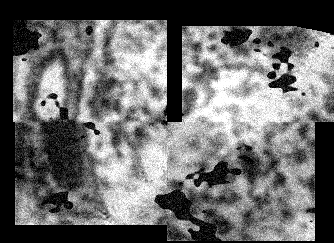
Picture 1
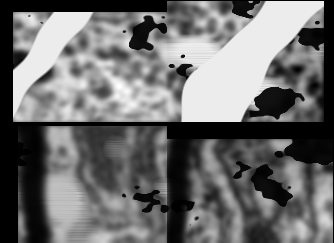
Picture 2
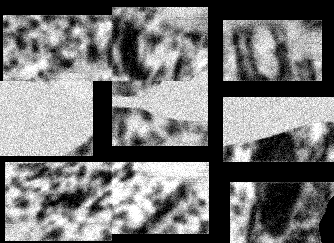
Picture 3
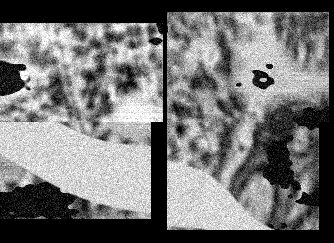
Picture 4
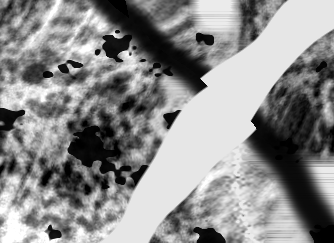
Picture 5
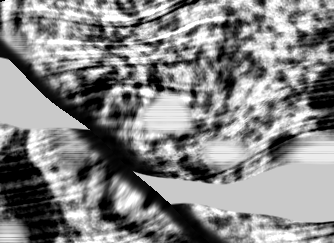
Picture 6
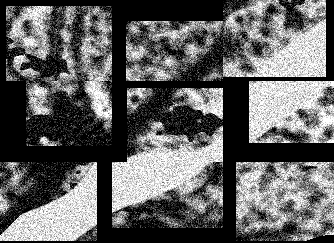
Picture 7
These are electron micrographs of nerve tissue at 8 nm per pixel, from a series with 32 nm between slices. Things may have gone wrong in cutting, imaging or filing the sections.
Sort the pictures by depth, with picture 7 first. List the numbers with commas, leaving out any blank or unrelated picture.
7, 4, 5, 6, 1, 3, 2

